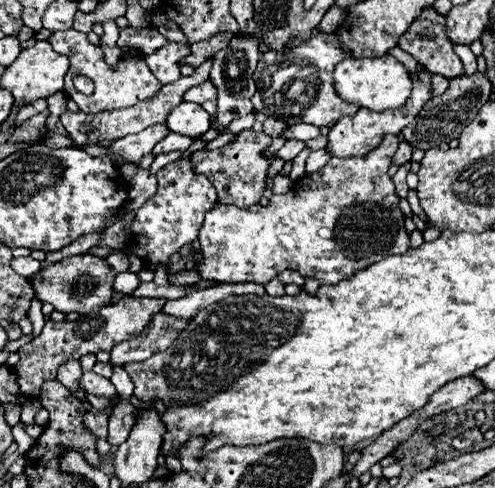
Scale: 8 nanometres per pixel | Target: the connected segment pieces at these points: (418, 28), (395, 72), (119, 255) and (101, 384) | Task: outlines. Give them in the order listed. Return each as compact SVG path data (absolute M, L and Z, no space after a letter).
M426 7L420 17L412 21L410 29L400 37L398 47L432 73L448 79L464 73L462 61L454 53L446 35L446 17L436 13L432 7Z
M382 55L382 57L372 57L372 59L348 57L334 67L332 79L334 79L336 93L346 103L356 103L356 105L368 107L372 111L400 109L400 107L404 107L404 103L412 91L408 69L392 55Z
M114 251L112 255L106 257L106 261L108 261L108 265L112 265L112 269L116 273L122 273L122 271L126 271L130 267L130 259L128 259L128 255L124 251Z
M92 371L84 373L84 379L80 379L80 383L84 383L84 391L92 393L92 395L100 395L106 399L114 399L118 395L116 387L108 379L104 379Z

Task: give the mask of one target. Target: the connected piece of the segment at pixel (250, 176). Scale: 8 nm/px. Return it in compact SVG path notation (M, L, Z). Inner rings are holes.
M246 129L236 135L234 141L226 143L222 149L204 149L204 151L194 151L190 155L190 163L196 175L206 175L210 183L216 187L220 203L236 205L236 207L252 207L262 199L262 193L266 189L266 177L268 169L272 165L272 159L266 157L266 151L272 143L270 135L264 133L254 133L252 129Z

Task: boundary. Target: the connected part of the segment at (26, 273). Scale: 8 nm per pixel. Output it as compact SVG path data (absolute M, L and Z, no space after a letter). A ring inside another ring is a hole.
M18 257L18 259L12 259L12 269L22 275L22 277L32 277L40 271L40 261L32 259L32 257Z

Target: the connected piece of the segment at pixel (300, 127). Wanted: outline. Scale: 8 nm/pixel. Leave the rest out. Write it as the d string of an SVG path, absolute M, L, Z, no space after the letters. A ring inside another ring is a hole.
M297 123L289 126L285 132L286 139L298 139L300 141L308 141L320 135L320 129L306 123Z

